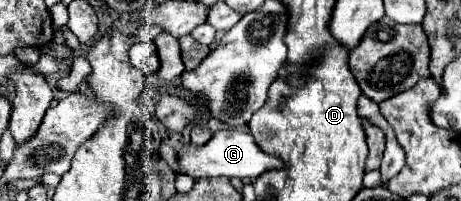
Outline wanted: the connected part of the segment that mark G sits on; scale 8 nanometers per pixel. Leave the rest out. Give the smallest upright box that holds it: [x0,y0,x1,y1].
[177,128,283,180]

